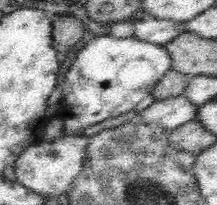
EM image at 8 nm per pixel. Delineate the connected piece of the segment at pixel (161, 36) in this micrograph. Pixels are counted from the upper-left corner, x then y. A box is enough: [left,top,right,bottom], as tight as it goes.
[134,19,187,45]

